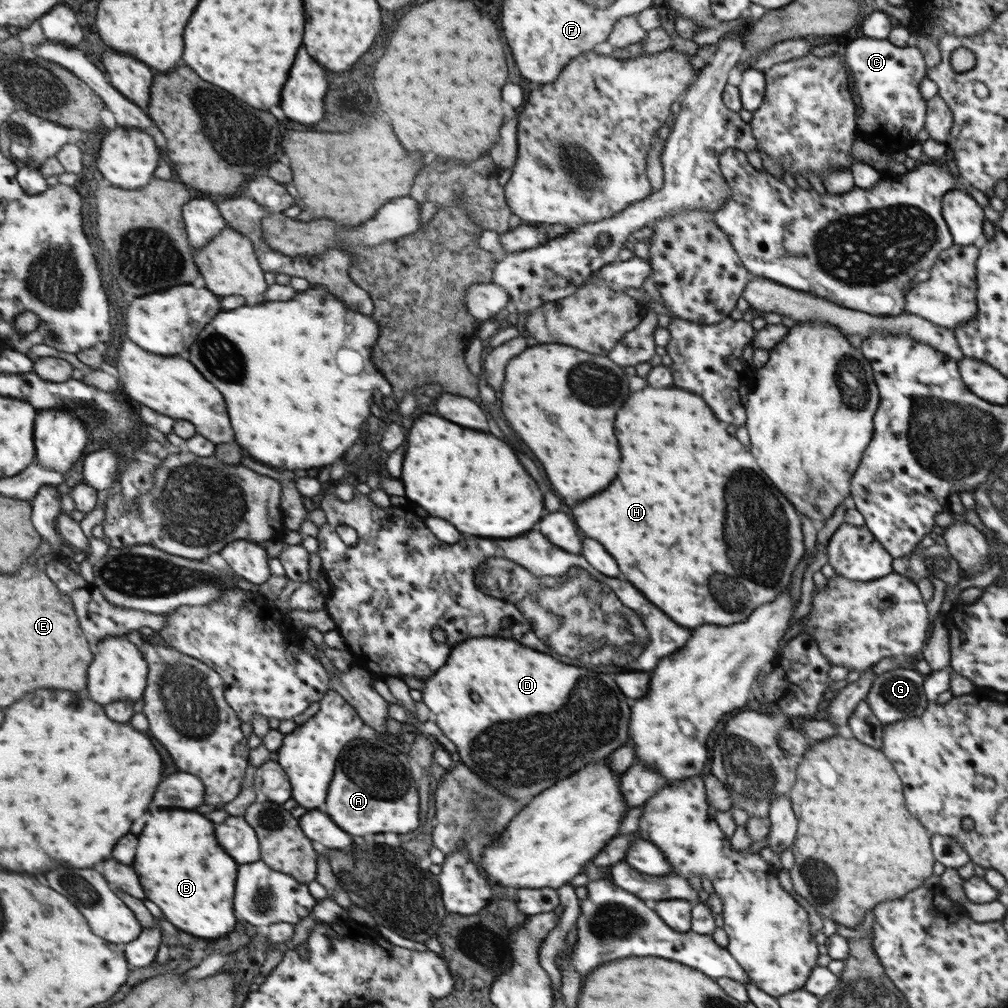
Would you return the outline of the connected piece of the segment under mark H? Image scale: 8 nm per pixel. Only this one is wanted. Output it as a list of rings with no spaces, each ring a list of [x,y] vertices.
[[[647,386],[639,392],[633,392],[627,398],[627,404],[623,404],[623,408],[619,410],[619,416],[615,416],[615,436],[619,436],[619,448],[623,448],[623,468],[619,468],[619,480],[615,480],[611,488],[605,488],[597,496],[591,496],[589,500],[575,504],[575,508],[571,510],[577,528],[585,532],[585,536],[599,540],[599,544],[603,544],[603,548],[607,548],[607,552],[611,552],[611,556],[619,560],[619,572],[623,572],[623,576],[631,580],[631,584],[635,584],[635,588],[639,588],[639,592],[643,592],[643,596],[647,596],[651,604],[655,604],[661,612],[671,616],[675,624],[685,628],[695,628],[701,624],[729,626],[735,622],[743,622],[755,608],[773,602],[777,595],[785,591],[795,564],[805,554],[799,512],[789,499],[777,492],[777,488],[757,468],[747,448],[739,444],[731,434],[727,434],[725,426],[727,424],[719,422],[699,396],[689,394],[685,390]]]

